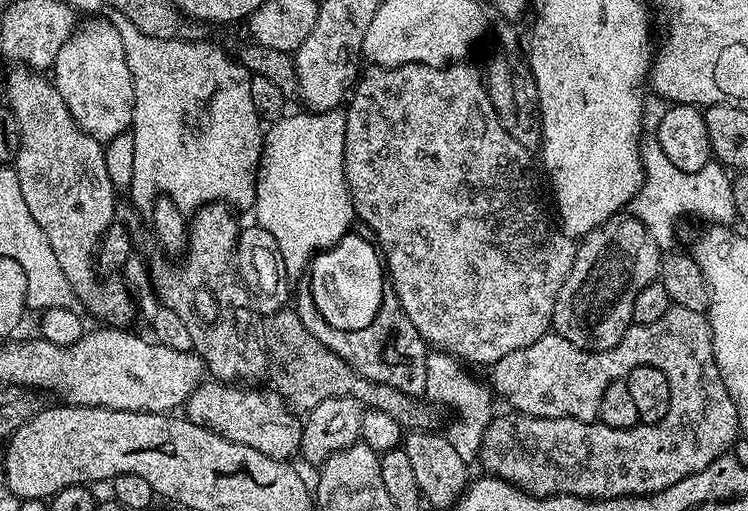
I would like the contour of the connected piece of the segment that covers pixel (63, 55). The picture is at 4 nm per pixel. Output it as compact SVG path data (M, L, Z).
M107 19L96 20L89 28L77 27L72 36L58 50L58 58L54 62L56 76L54 83L56 89L62 94L70 114L76 125L86 134L90 134L95 140L109 142L115 136L120 136L129 131L132 126L132 107L134 106L134 86L132 85L132 72L128 69L128 63L122 50L122 38L118 30Z

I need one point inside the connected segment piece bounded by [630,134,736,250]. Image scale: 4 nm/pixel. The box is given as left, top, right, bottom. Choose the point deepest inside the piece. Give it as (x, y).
(667, 193)

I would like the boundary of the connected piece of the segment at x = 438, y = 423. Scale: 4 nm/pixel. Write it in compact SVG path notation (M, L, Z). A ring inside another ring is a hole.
M291 307L267 317L262 324L262 335L264 349L268 352L268 376L276 387L273 388L275 395L284 399L291 412L306 414L314 410L318 402L326 402L326 398L349 396L360 401L365 408L383 410L390 418L394 418L394 422L398 422L400 428L408 432L435 432L445 427L446 412L441 405L403 393L386 382L360 376L338 354L316 340L303 324L303 318Z

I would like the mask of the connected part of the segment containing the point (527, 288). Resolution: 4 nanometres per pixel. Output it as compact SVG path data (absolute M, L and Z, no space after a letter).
M457 62L446 68L425 64L407 64L397 68L365 67L359 73L346 104L344 168L355 219L373 232L371 235L386 265L390 290L406 318L414 324L414 329L428 346L455 356L465 365L491 366L498 362L498 358L506 358L506 354L514 354L514 350L522 350L538 342L538 338L549 335L554 302L558 298L558 290L562 290L562 282L566 282L574 266L577 245L567 232L548 221L544 206L536 197L536 180L532 177L533 153L524 148L522 142L506 134L488 97L483 75L470 65Z

